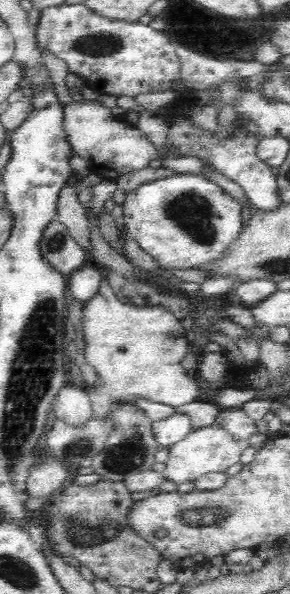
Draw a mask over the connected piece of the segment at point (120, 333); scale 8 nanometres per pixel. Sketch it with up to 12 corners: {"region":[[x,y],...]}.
{"region":[[101,273],[81,315],[94,418],[150,399],[180,409],[246,387],[244,364],[201,388],[180,361],[189,341],[162,306],[121,301]]}

